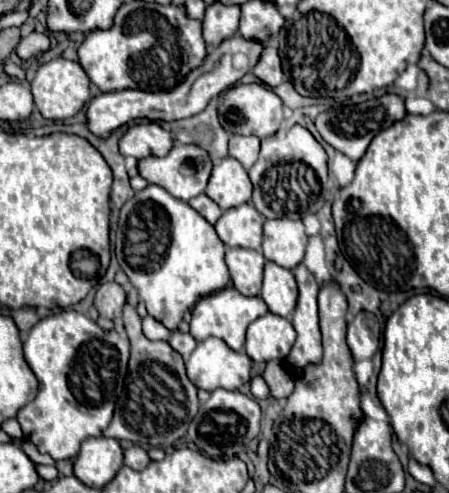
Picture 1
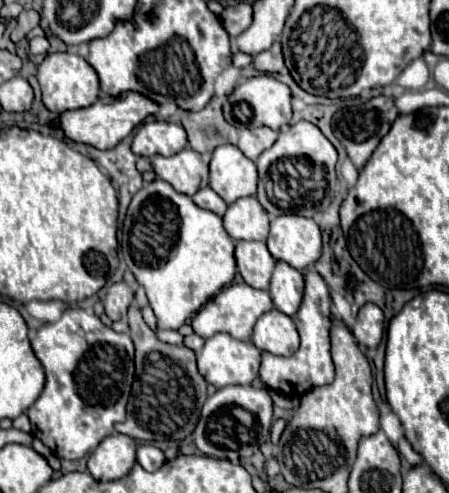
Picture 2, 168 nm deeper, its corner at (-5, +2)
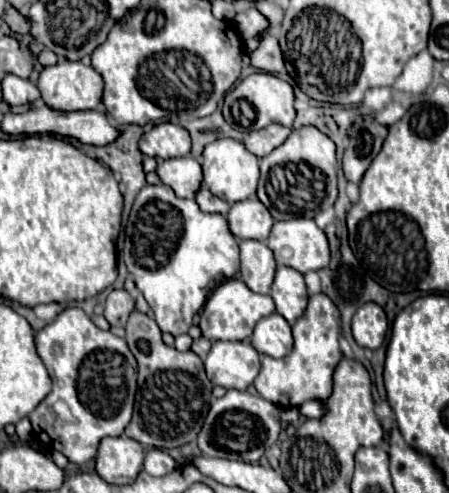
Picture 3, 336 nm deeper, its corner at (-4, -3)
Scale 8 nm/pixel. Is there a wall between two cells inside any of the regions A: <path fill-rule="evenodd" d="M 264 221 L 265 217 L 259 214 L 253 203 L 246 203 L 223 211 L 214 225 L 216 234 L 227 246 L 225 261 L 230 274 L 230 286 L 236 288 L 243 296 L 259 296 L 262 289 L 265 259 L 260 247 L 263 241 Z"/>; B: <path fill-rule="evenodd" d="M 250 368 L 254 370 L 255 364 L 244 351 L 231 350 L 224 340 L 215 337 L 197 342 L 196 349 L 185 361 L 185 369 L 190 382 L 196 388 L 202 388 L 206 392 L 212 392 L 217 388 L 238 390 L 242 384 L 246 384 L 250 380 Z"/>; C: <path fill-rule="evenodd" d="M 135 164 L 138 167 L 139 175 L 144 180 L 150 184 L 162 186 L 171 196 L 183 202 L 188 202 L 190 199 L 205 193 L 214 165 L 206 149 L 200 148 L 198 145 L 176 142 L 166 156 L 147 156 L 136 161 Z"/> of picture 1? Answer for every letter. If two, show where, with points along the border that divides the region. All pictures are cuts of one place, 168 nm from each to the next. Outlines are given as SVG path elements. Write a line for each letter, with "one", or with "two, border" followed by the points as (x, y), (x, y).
A: two, border (227, 247), (248, 247), (259, 250)
B: one
C: one

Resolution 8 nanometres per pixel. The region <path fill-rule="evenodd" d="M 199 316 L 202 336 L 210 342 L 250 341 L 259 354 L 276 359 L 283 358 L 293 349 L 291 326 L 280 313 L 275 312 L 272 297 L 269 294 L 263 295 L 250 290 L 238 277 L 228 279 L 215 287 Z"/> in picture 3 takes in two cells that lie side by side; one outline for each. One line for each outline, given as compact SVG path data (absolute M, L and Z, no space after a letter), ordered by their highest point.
M235 277L219 284L209 295L199 315L199 327L202 336L210 342L218 340L249 342L256 323L272 313L275 313L275 304L269 294L263 295L252 291L240 278Z
M275 312L256 323L250 342L259 354L281 359L293 349L293 332L288 321Z

